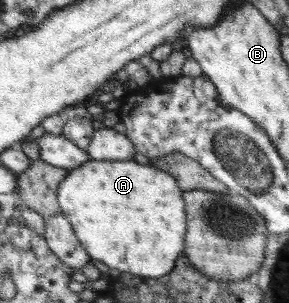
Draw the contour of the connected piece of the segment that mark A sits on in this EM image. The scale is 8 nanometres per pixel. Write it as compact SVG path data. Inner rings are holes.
M93 160L69 171L58 187L58 204L70 221L75 235L91 256L120 272L160 278L175 267L175 259L183 251L186 211L183 209L183 190L169 173L161 171L157 163L145 165L133 160Z

